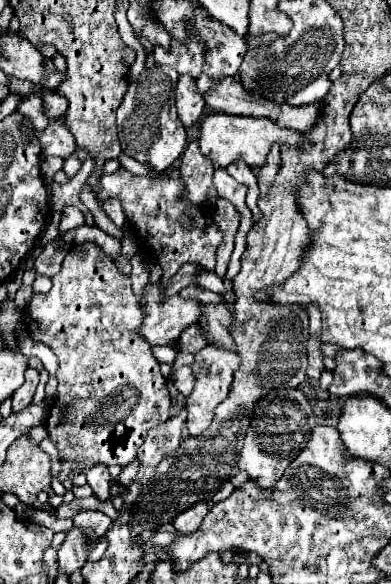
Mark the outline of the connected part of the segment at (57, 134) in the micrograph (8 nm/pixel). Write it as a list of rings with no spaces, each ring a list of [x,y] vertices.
[[[27,119],[20,123],[20,131],[24,135],[28,135],[30,139],[36,137],[40,141],[40,147],[42,147],[44,155],[58,155],[58,157],[66,159],[76,147],[70,129],[60,121],[50,123],[44,131],[36,131],[31,120]]]

